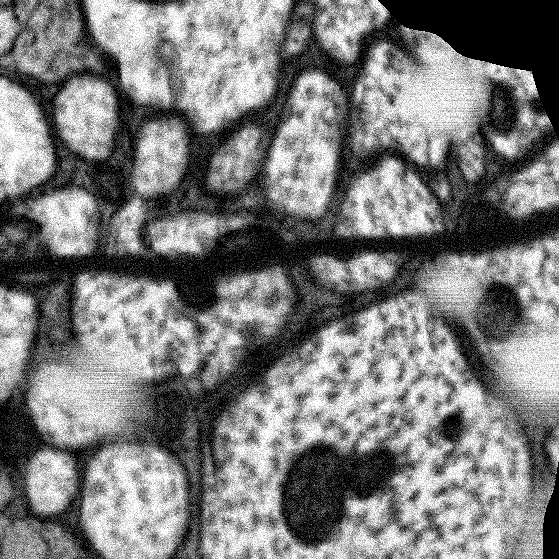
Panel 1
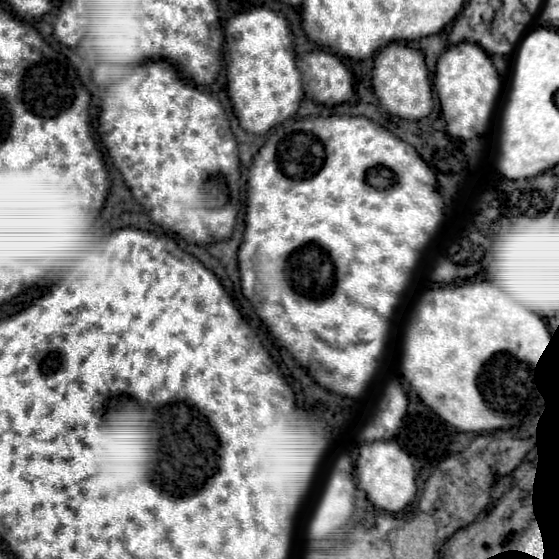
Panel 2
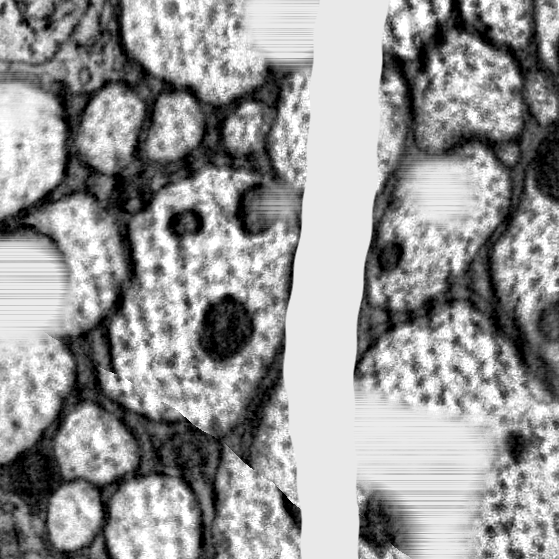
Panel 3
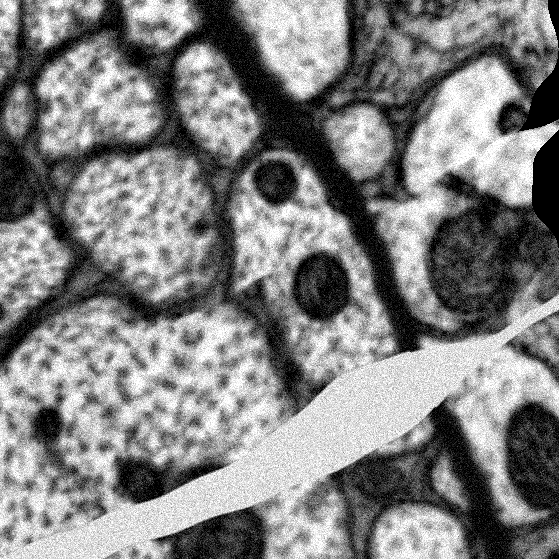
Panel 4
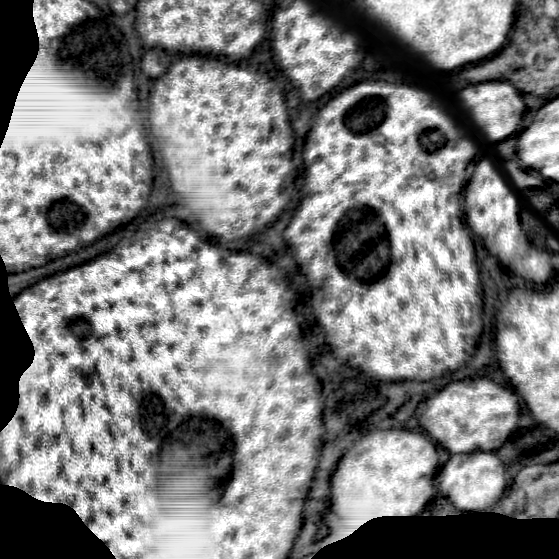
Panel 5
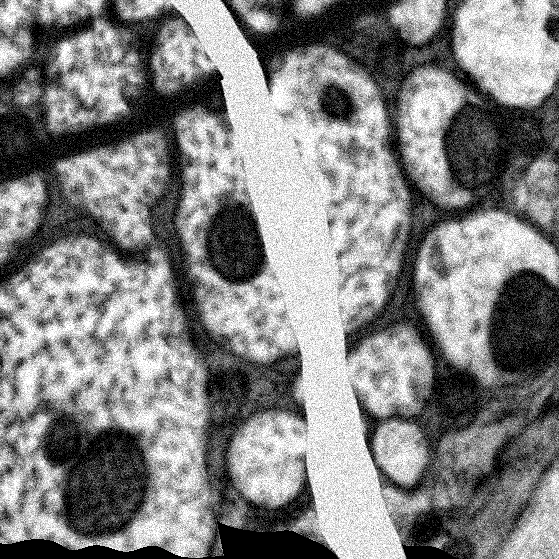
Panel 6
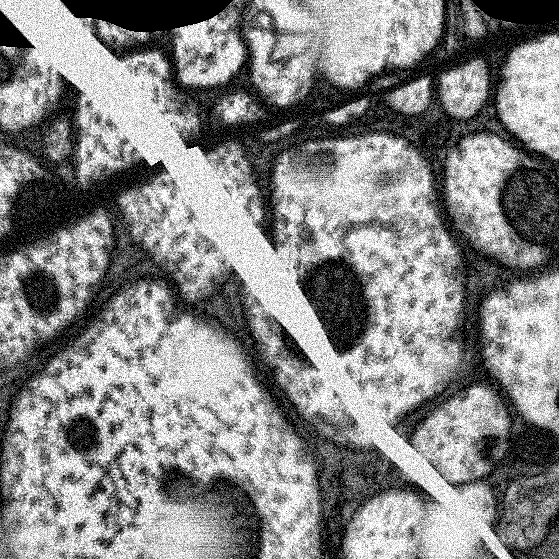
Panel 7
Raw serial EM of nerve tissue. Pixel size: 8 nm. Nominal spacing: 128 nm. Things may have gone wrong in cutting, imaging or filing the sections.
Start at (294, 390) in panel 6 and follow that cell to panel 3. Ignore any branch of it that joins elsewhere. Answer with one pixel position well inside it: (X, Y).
(88, 443)

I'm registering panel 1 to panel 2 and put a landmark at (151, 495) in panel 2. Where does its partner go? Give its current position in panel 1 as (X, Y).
(327, 553)

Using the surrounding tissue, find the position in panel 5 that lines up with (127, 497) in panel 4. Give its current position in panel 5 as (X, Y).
(132, 412)

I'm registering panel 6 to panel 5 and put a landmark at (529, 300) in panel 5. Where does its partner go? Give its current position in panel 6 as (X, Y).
(447, 233)

